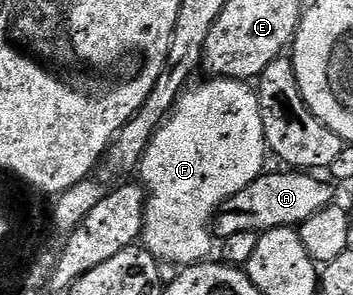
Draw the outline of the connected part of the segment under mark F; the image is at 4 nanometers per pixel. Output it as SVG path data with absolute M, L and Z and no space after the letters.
M212 77L211 82L184 93L163 125L156 130L143 154L137 171L145 187L142 245L154 254L160 263L176 262L176 267L194 266L212 257L211 249L217 243L212 226L216 214L233 196L264 173L269 159L267 133L259 106L260 95L250 90L246 81Z

